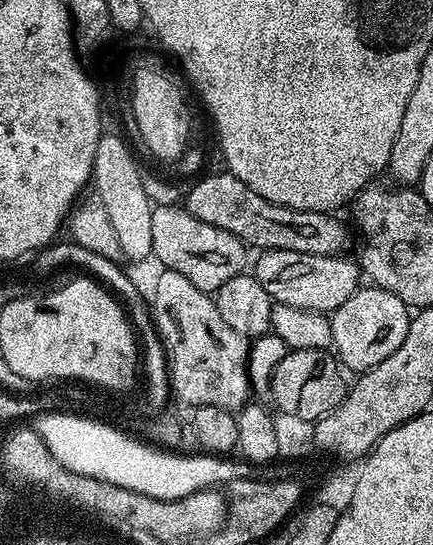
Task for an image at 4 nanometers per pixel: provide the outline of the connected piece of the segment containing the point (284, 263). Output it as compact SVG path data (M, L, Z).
M263 250L257 257L258 263L252 266L252 273L270 299L292 308L308 308L308 312L320 312L327 316L333 314L364 282L362 267L357 261L350 259L349 262L346 256L312 256L308 252Z

